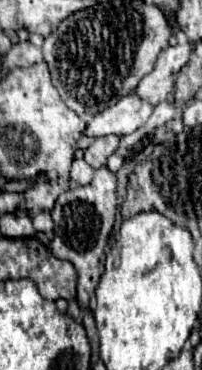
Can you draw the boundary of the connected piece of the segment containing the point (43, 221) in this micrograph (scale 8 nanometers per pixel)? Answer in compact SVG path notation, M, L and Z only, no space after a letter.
M42 211L34 217L34 229L36 231L42 231L46 235L50 235L52 231L52 217L50 217L50 211Z

